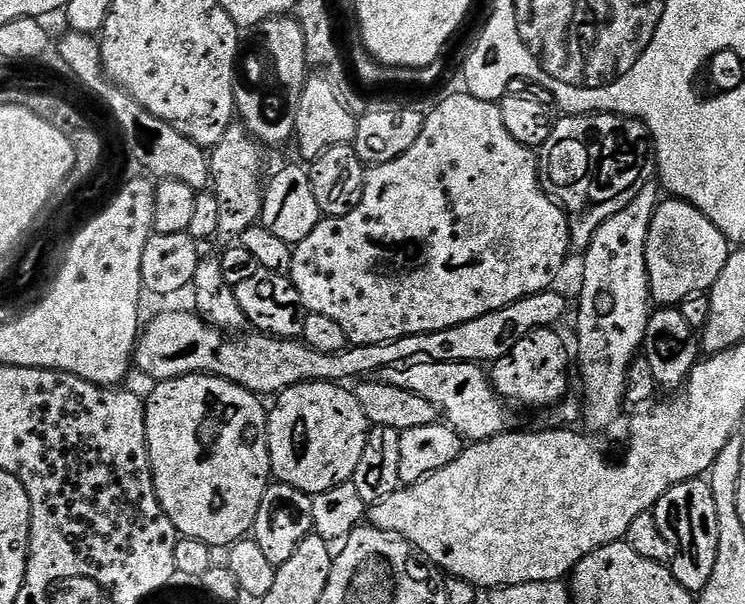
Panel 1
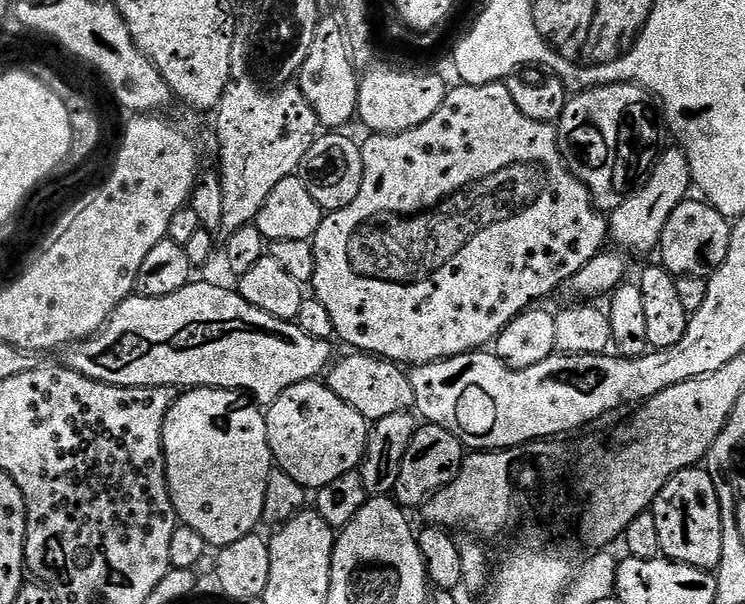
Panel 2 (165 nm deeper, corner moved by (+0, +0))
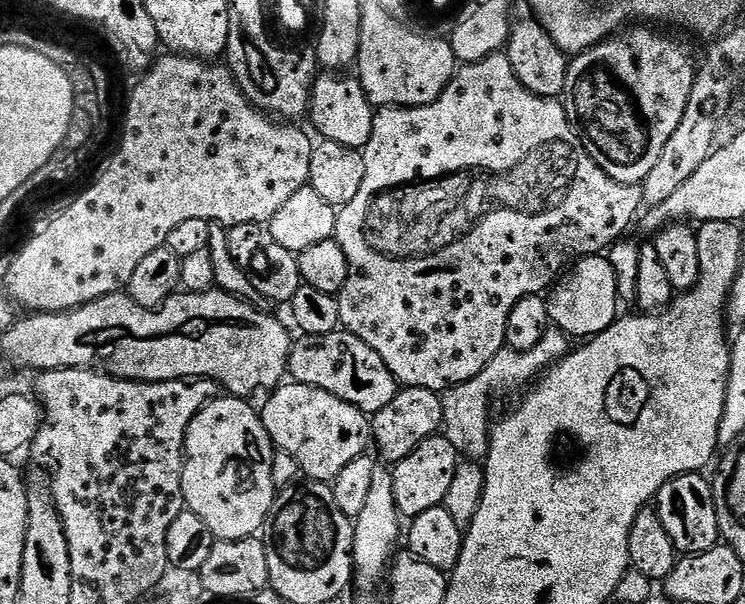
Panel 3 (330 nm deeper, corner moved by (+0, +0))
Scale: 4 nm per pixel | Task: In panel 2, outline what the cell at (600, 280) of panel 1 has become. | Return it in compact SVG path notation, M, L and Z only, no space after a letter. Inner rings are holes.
M671 146L659 153L656 163L652 165L652 171L648 173L634 195L626 198L622 206L618 206L608 217L608 230L610 240L617 249L625 253L648 252L659 249L662 230L666 230L666 222L670 222L670 214L674 214L676 207L682 201L689 199L693 191L692 175L690 174L690 162L686 158L683 148Z

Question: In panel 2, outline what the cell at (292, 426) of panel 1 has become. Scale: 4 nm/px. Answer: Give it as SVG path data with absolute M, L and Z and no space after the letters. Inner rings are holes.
M307 380L298 386L290 386L275 402L267 405L264 421L275 467L290 474L290 478L294 478L294 482L298 482L303 488L318 490L334 482L334 478L342 478L342 474L357 471L363 461L368 445L369 421L358 414L358 410L346 406L346 402L338 398L338 394L328 389L327 383Z

